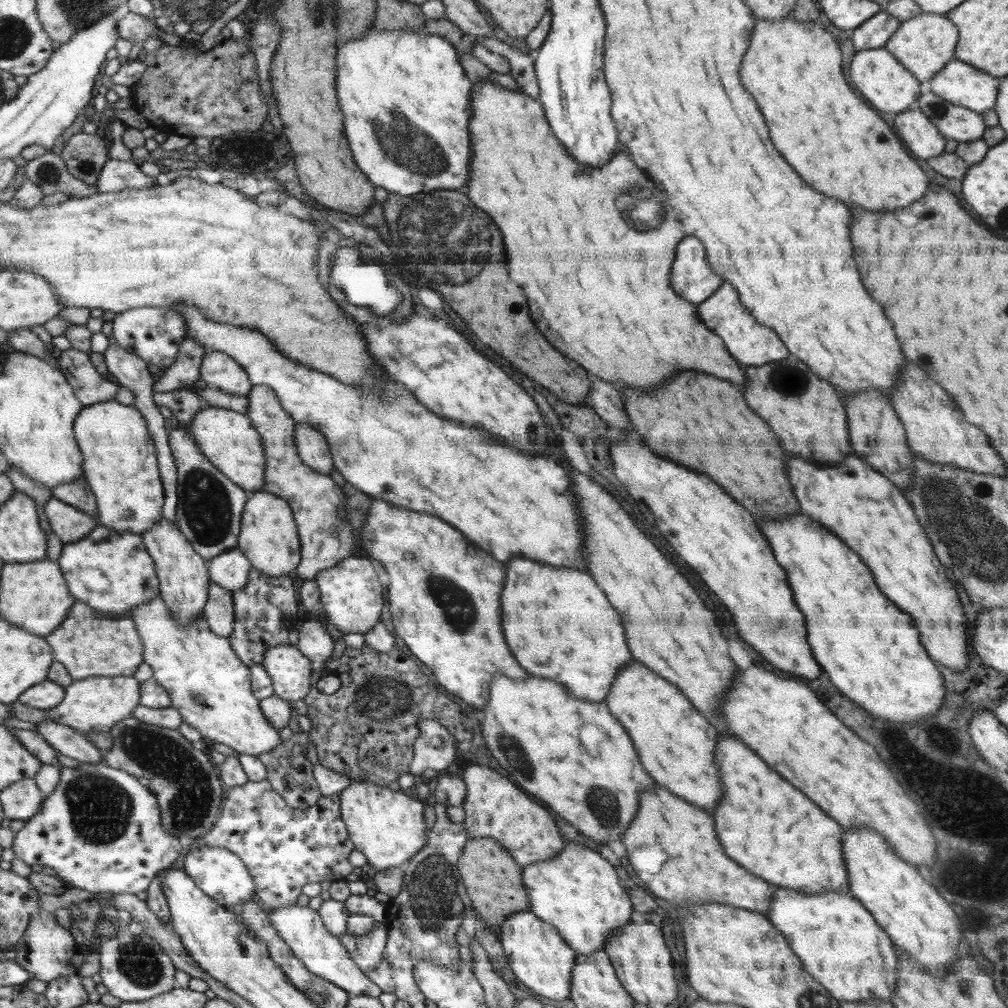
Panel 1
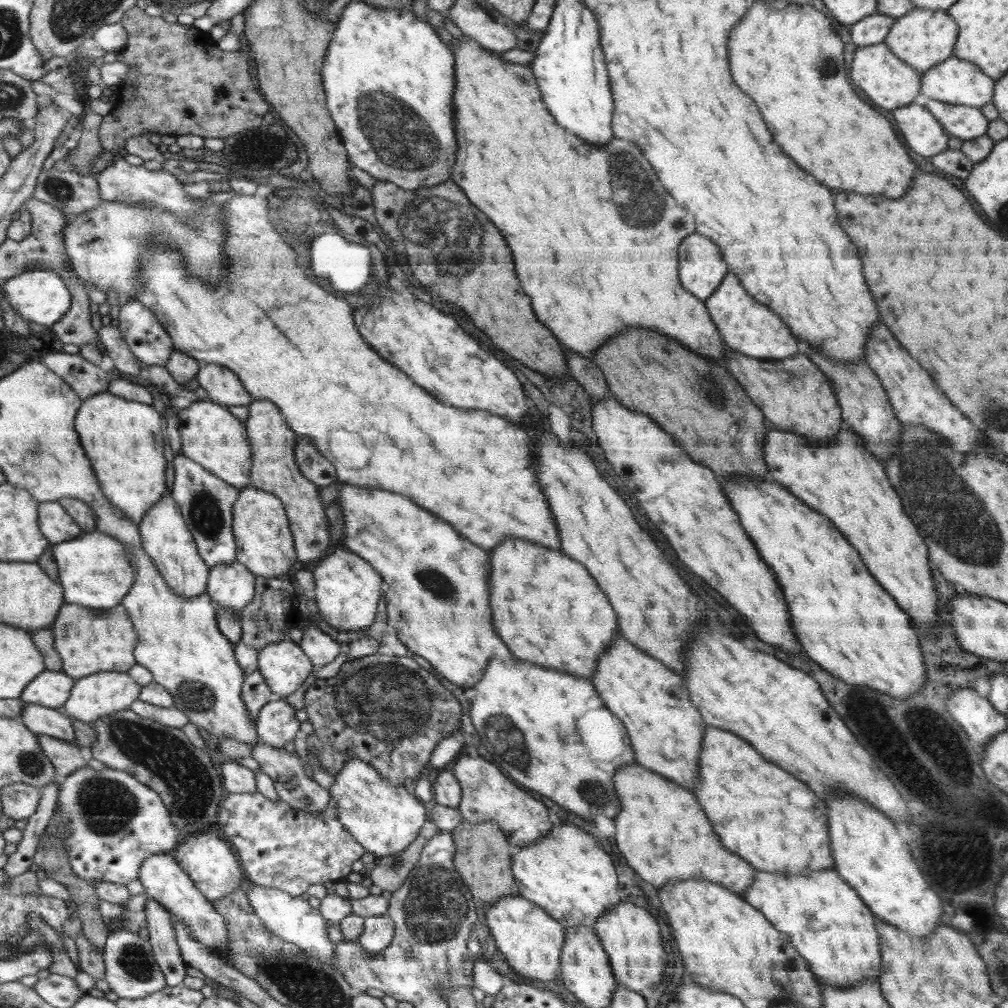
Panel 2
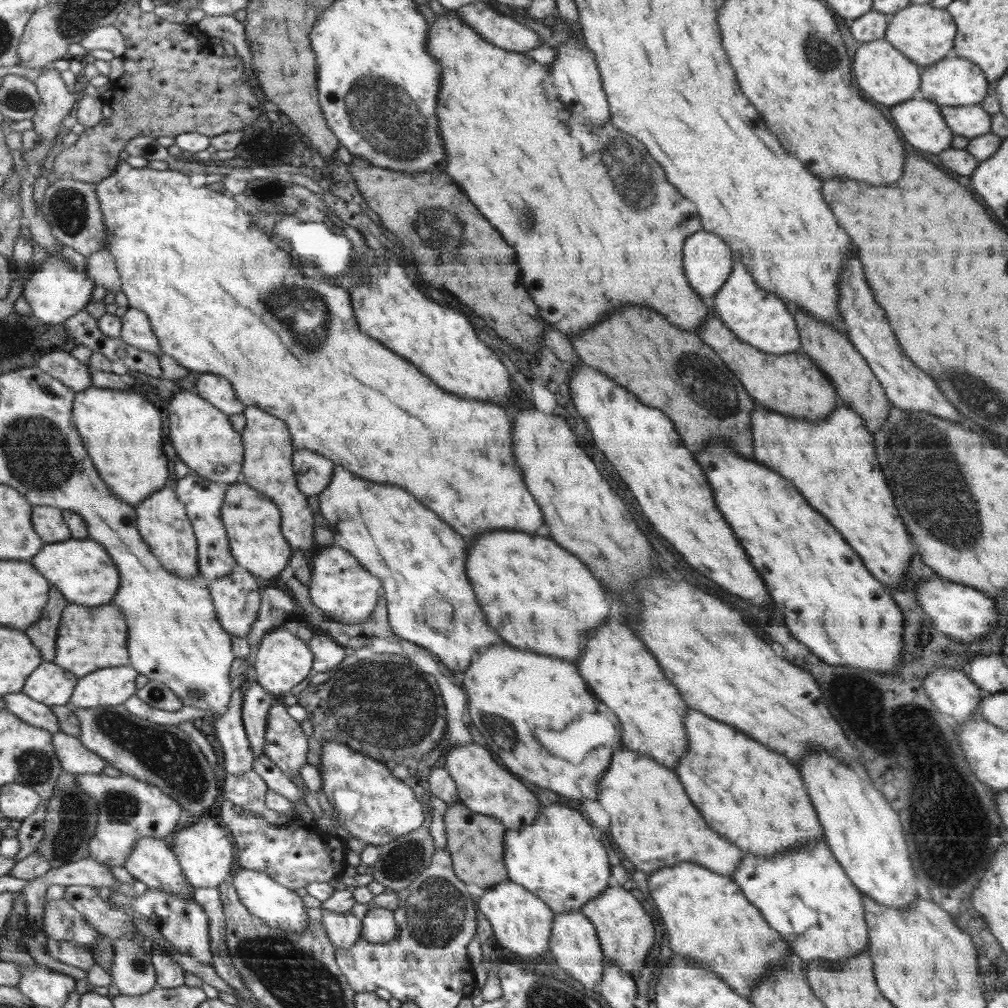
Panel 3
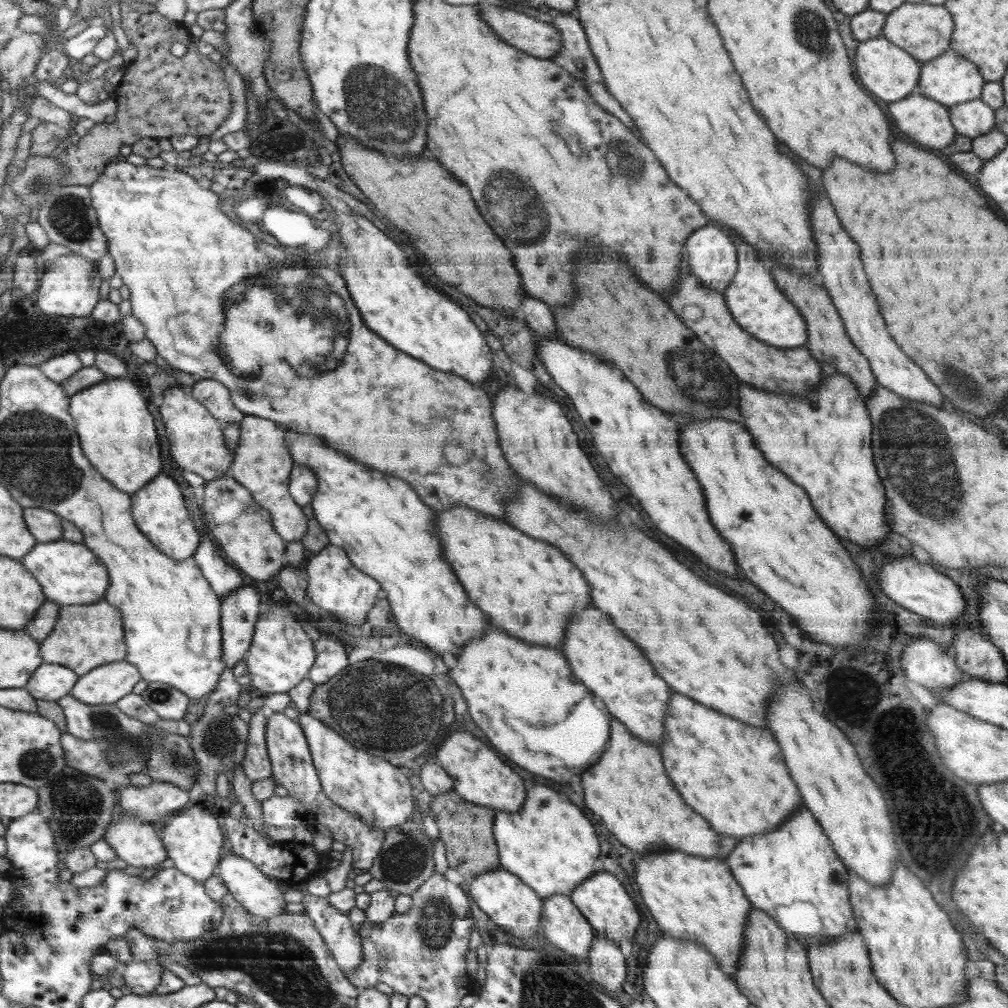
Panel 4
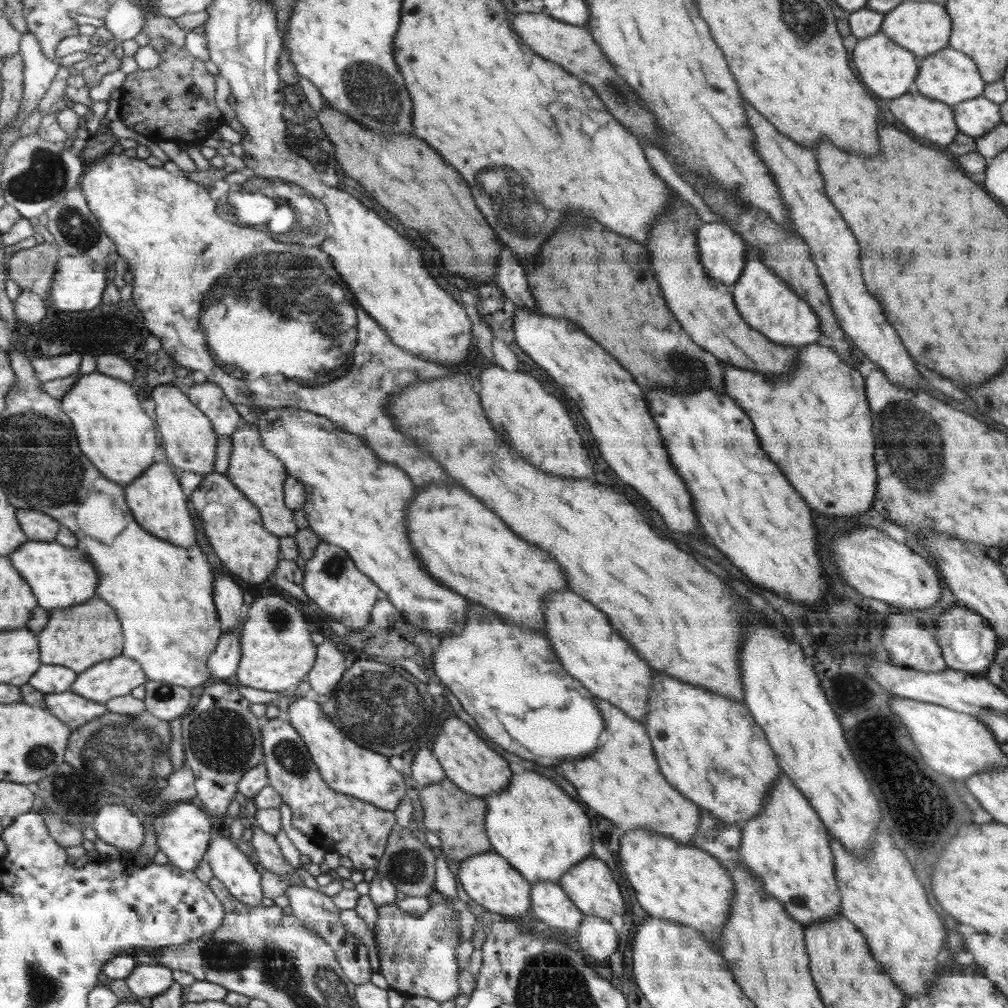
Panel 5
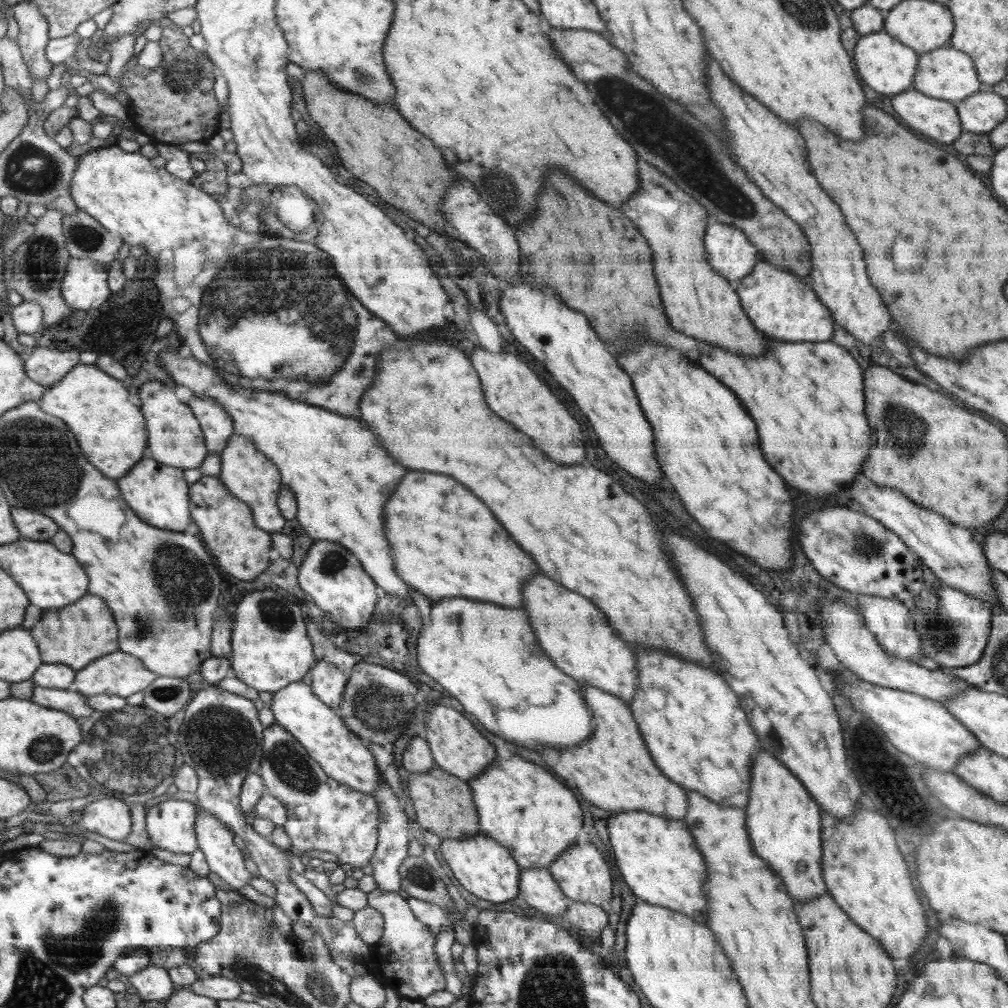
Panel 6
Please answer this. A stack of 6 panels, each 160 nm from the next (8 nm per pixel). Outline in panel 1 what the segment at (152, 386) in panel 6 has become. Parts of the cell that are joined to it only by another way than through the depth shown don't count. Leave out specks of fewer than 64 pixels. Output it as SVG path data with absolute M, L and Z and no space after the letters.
M209 406L198 412L187 427L196 438L197 445L200 446L203 453L232 482L249 493L262 490L265 484L267 458L261 434L255 426L252 426L248 414Z

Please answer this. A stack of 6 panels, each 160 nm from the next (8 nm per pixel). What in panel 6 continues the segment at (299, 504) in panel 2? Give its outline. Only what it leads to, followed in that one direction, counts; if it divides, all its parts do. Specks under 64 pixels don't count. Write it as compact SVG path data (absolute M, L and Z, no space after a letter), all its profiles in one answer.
M244 435L232 437L220 454L223 462L220 477L227 489L236 498L248 503L248 506L253 510L253 518L257 526L269 533L281 532L286 524L286 519L278 505L279 490L283 485L279 467L256 448L252 439Z

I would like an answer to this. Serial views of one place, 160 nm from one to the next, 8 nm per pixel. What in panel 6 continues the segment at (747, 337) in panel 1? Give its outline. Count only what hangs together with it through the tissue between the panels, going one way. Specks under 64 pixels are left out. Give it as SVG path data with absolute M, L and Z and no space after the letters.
M765 260L760 261L760 264L755 266L754 272L744 277L735 287L742 303L742 310L758 330L764 330L774 338L789 342L798 340L822 342L832 339L834 322L831 311L816 300L814 292L806 288L802 278L788 272L784 266L773 265Z

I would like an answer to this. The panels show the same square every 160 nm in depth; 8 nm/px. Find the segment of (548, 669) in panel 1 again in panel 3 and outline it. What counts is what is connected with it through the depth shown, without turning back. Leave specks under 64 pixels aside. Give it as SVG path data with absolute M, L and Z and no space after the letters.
M492 532L472 542L472 566L468 566L468 570L472 570L476 594L480 594L484 610L488 610L488 622L492 622L492 626L504 634L504 640L510 646L564 658L572 663L578 662L578 648L582 646L584 638L594 628L608 621L612 608L602 590L604 586L576 556L546 537L530 536L522 532Z

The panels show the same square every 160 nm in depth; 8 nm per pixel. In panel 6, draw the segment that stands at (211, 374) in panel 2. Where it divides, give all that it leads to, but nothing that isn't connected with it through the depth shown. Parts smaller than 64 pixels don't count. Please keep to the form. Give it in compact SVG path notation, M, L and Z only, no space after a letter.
M192 395L188 406L196 414L205 434L205 442L210 453L220 454L232 436L232 418L219 402L208 395Z

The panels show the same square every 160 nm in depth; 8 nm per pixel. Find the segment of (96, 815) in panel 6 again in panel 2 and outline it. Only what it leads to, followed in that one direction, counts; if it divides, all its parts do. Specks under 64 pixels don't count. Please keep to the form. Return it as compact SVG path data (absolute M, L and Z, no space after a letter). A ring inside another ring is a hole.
M155 854L155 856L147 858L144 865L141 866L138 879L143 884L147 896L154 898L172 915L178 917L183 925L191 930L200 944L207 946L207 949L219 958L221 956L220 960L230 962L229 938L225 919L216 912L215 906L212 906L187 871L175 859L166 854ZM223 948L226 949L223 950ZM223 952L225 952L225 956Z

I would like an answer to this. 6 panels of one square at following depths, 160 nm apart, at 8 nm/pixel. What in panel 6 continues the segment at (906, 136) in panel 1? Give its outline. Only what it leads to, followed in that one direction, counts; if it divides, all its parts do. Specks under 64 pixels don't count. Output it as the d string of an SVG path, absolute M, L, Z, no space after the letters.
M911 87L894 96L892 106L910 128L942 144L950 144L962 134L957 108L950 101L929 97Z

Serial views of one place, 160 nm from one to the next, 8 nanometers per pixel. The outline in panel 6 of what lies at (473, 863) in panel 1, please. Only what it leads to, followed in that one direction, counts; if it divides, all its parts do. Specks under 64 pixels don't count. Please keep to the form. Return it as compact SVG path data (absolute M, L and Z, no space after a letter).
M436 766L426 774L410 773L408 790L416 810L418 825L426 831L431 831L442 841L447 839L458 841L464 837L476 837L480 834L479 812L476 810L471 788L463 779Z

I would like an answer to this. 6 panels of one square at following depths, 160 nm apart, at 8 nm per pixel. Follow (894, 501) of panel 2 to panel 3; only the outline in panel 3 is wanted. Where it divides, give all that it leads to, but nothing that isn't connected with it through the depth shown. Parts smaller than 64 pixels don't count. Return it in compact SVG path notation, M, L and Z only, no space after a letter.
M840 405L824 422L810 423L792 419L778 412L768 412L758 406L751 413L754 430L754 459L764 466L772 466L778 474L792 480L804 490L804 498L820 510L826 518L836 522L844 538L860 550L860 558L868 562L868 570L889 588L904 586L904 575L916 552L911 534L904 526L886 486L884 470L874 452L874 438L870 436L864 419L851 407Z

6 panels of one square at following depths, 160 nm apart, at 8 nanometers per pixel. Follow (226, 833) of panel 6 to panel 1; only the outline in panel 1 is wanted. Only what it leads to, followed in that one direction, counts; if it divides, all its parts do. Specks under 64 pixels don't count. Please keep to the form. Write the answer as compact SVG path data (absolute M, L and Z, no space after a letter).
M303 902L300 906L296 904L290 907L282 907L282 909L266 911L268 913L268 918L271 918L272 924L275 926L275 929L278 931L280 936L284 939L284 942L291 947L291 951L294 955L296 955L296 958L299 958L304 963L304 966L307 967L308 970L312 971L312 974L318 974L322 978L328 979L328 982L332 982L332 984L339 986L342 990L348 991L350 997L372 996L374 998L378 998L378 996L382 994L382 988L375 982L372 982L366 975L366 972L359 969L359 966L349 954L347 947L342 946L338 937L332 934L331 931L323 925L323 920L320 920L318 911L310 910L305 902Z

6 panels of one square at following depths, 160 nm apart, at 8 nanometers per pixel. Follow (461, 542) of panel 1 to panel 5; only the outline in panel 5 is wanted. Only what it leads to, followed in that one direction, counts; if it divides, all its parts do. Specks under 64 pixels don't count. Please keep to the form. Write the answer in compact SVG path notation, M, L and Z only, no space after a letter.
M235 406L244 424L254 424L260 430L264 446L284 462L288 475L308 486L308 506L302 509L322 542L347 550L356 568L380 585L406 622L440 637L464 628L468 600L433 580L410 548L404 510L416 488L404 470L380 462L360 436L342 432L319 414L284 407Z

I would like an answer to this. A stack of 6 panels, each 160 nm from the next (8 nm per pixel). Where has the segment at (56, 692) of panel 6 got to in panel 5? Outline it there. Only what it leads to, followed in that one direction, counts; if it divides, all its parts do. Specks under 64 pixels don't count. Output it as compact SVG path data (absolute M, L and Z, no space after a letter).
M70 689L60 694L44 694L45 708L56 715L56 718L66 722L71 730L78 730L87 722L106 714L104 703L88 700Z

